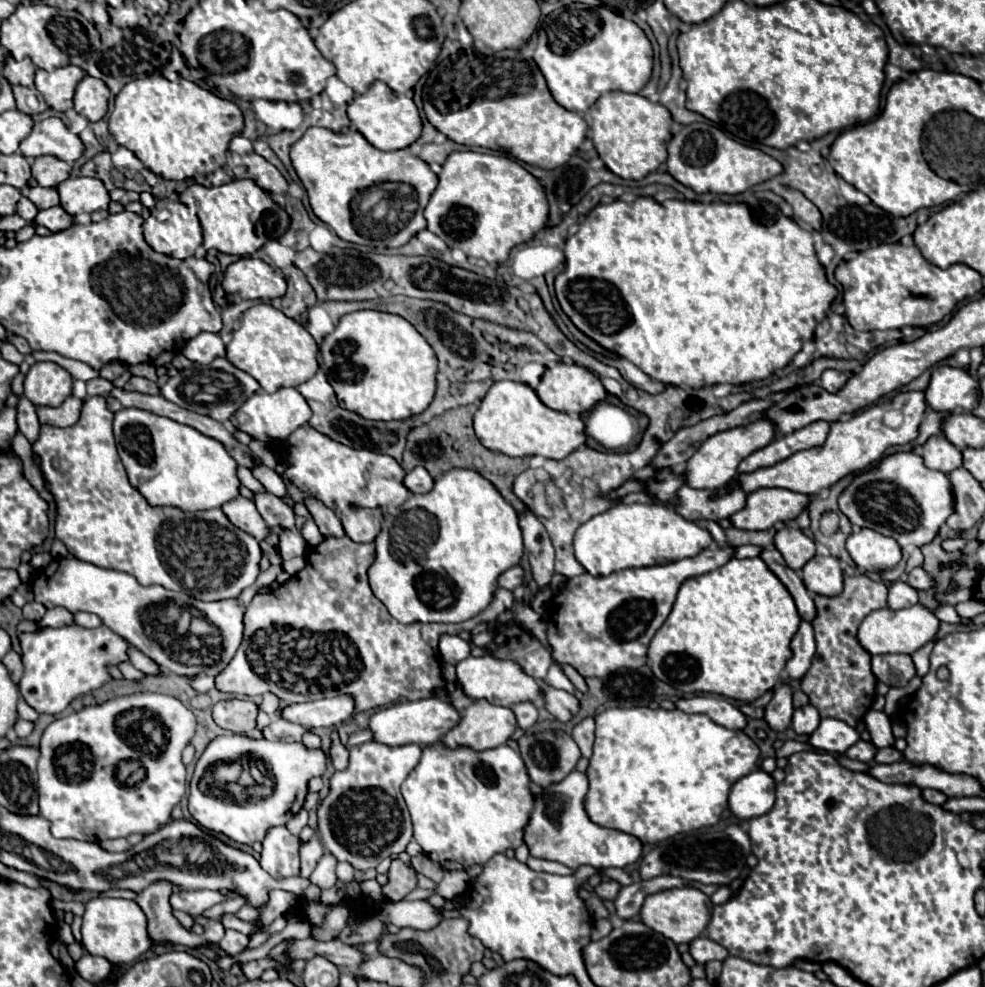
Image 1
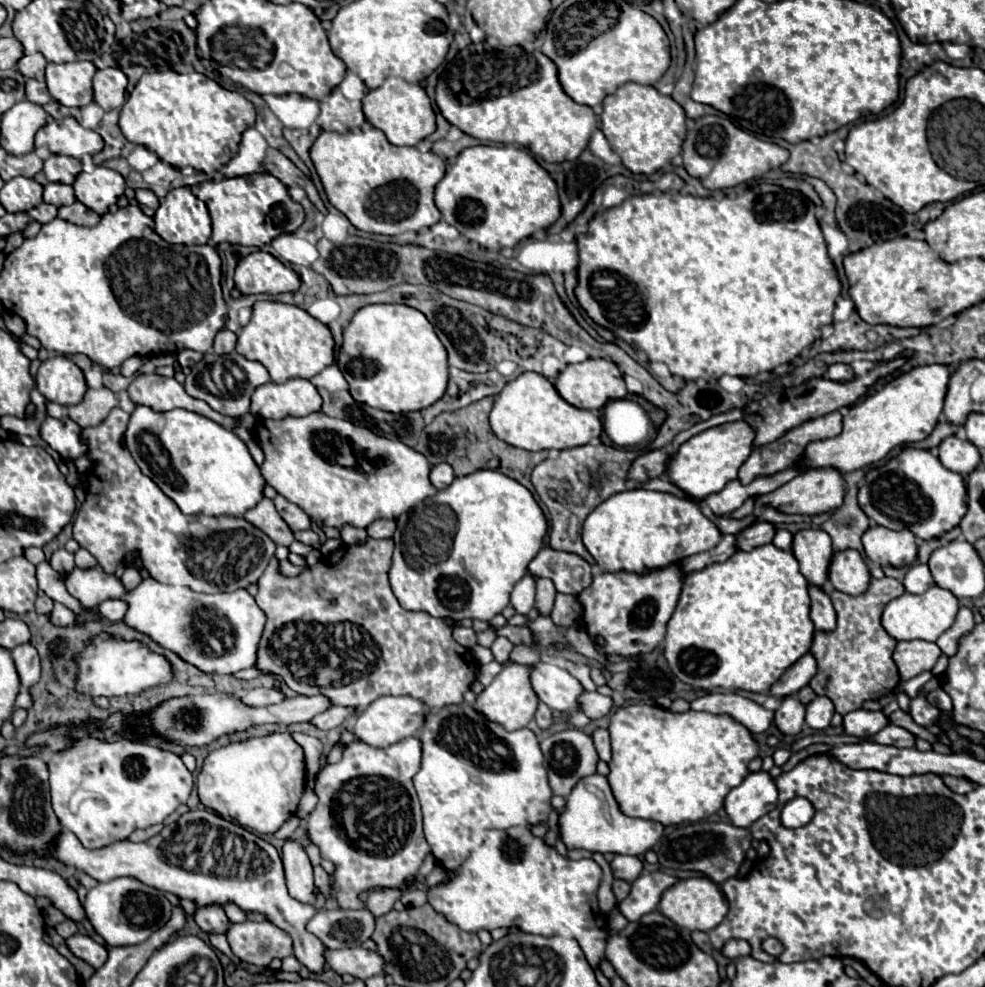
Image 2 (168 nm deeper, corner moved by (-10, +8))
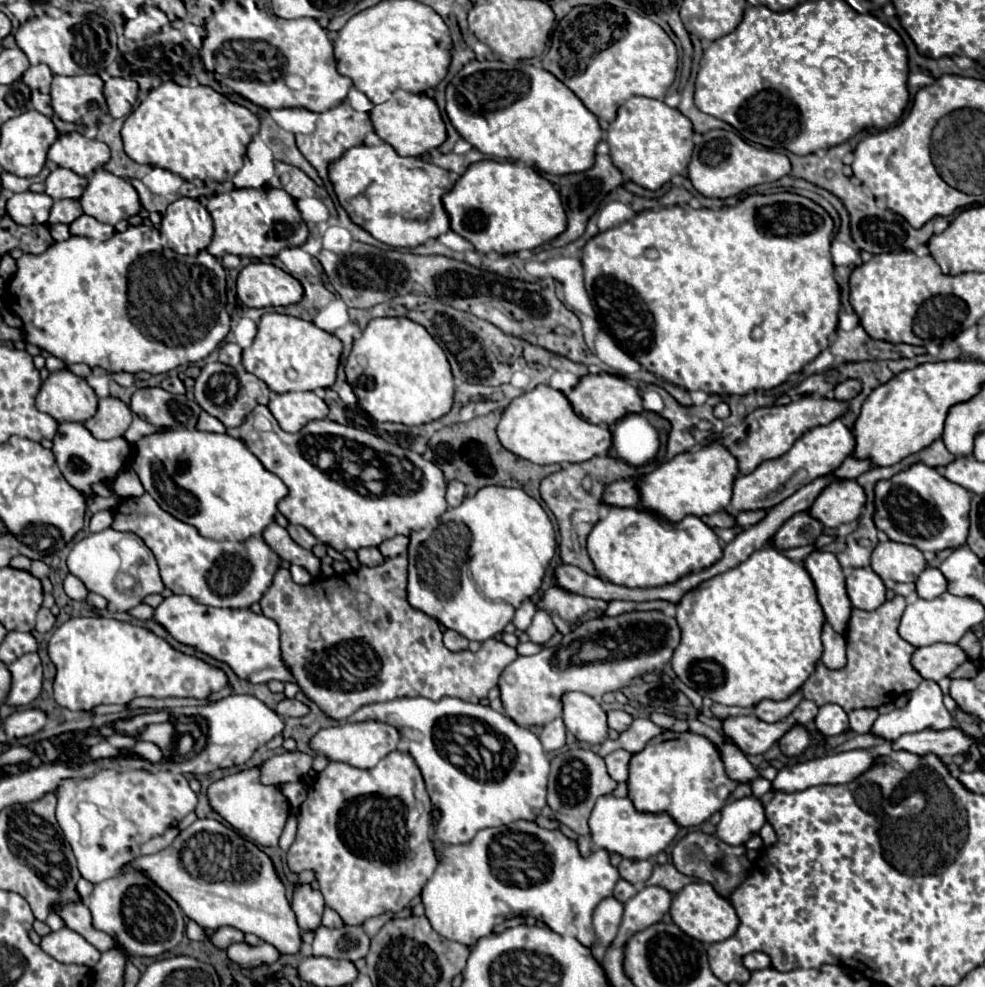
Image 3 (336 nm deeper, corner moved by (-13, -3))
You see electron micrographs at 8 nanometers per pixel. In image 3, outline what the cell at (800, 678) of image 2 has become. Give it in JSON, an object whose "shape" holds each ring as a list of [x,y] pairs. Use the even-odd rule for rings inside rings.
{"shape":[[[801,689],[795,691],[791,697],[783,699],[783,701],[771,701],[771,699],[763,699],[757,707],[755,707],[755,715],[767,723],[775,723],[781,721],[785,717],[791,715],[791,711],[799,705],[799,701],[803,699]]]}

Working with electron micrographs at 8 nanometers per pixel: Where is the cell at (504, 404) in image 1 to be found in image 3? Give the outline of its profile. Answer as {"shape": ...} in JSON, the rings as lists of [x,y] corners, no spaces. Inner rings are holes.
{"shape":[[[537,385],[533,391],[515,397],[503,411],[503,417],[497,425],[497,437],[507,451],[537,465],[561,461],[583,463],[605,453],[611,445],[611,433],[605,425],[595,425],[577,417],[567,397],[549,385]]]}

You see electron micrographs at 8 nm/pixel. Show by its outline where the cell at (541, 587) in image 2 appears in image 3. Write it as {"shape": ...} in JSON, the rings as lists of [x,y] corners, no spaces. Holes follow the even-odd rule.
{"shape":[[[537,611],[537,615],[533,617],[533,623],[527,629],[529,637],[533,643],[547,643],[555,633],[555,625],[551,621],[551,615],[547,615],[547,611]]]}

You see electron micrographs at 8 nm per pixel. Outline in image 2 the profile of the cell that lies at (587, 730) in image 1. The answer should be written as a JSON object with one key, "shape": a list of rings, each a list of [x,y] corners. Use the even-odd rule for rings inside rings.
{"shape":[[[596,728],[596,732],[594,732],[592,738],[594,738],[594,746],[596,746],[596,752],[598,752],[600,760],[610,762],[612,754],[610,754],[610,736],[608,736],[608,730]]]}

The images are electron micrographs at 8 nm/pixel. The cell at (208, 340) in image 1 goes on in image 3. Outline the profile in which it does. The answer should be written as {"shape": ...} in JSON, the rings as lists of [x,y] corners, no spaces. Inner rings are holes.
{"shape":[[[225,343],[221,349],[219,349],[219,361],[225,363],[225,365],[239,365],[241,363],[241,347],[237,343]]]}

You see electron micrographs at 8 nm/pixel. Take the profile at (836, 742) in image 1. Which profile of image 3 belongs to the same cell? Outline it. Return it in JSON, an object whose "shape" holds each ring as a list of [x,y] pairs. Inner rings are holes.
{"shape":[[[921,681],[921,685],[917,689],[913,689],[911,701],[901,709],[893,709],[887,715],[879,715],[869,733],[875,737],[881,737],[881,739],[887,739],[887,741],[895,741],[905,733],[917,733],[917,731],[923,731],[927,727],[931,727],[935,731],[943,731],[947,727],[953,727],[953,717],[945,709],[943,693],[935,681]]]}

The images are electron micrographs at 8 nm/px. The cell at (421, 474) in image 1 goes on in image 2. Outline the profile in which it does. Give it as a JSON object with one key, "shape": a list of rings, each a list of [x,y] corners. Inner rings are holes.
{"shape":[[[438,464],[438,466],[434,466],[432,472],[430,472],[430,480],[432,480],[432,484],[434,484],[438,490],[444,490],[444,488],[450,486],[452,480],[454,480],[454,470],[452,470],[452,466],[450,466],[450,464]]]}

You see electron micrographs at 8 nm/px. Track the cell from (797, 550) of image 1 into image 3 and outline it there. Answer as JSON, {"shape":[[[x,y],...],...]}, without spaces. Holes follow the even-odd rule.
{"shape":[[[817,549],[805,557],[805,569],[815,583],[817,599],[825,611],[827,621],[837,633],[845,633],[851,613],[851,601],[845,591],[845,573],[837,557],[829,551]]]}

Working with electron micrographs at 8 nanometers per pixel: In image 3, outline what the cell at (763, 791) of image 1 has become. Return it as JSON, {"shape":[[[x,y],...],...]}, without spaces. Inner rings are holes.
{"shape":[[[749,795],[743,799],[733,799],[721,809],[721,821],[715,835],[729,845],[743,845],[749,837],[757,835],[765,825],[763,803]]]}

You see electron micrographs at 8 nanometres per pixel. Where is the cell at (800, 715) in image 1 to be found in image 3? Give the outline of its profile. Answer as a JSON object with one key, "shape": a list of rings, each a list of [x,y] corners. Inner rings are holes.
{"shape":[[[823,705],[815,717],[815,729],[825,735],[825,737],[833,737],[843,733],[845,729],[849,729],[849,721],[847,721],[847,713],[839,707],[839,705]]]}

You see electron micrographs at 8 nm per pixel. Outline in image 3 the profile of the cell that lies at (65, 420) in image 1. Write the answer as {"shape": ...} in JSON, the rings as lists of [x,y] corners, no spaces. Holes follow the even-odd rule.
{"shape":[[[105,397],[99,399],[97,413],[83,425],[91,431],[91,435],[95,435],[95,439],[115,439],[127,431],[127,427],[131,425],[131,417],[133,413],[123,401]]]}

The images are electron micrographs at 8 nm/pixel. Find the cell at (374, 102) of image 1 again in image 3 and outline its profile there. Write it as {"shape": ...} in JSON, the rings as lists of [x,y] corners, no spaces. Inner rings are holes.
{"shape":[[[397,89],[391,95],[391,99],[387,99],[381,105],[375,105],[369,115],[371,115],[371,123],[375,127],[375,133],[403,157],[419,157],[435,147],[439,147],[447,137],[445,123],[441,119],[441,113],[439,113],[435,101],[423,93],[415,95],[415,93]]]}

